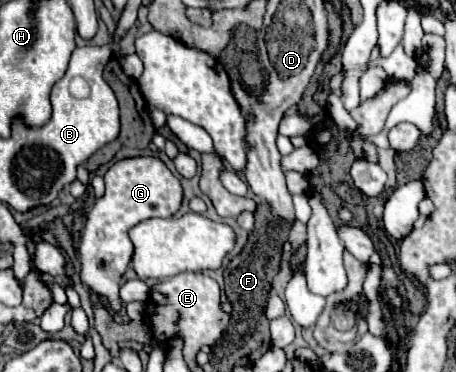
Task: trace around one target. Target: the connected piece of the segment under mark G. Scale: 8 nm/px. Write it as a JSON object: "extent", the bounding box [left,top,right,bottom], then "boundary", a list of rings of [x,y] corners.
{"extent":[78,156,182,310],"boundary":[[[154,156],[116,162],[106,172],[104,182],[106,194],[96,200],[86,214],[78,256],[82,264],[84,286],[104,298],[108,302],[108,308],[120,310],[120,278],[128,270],[134,254],[128,230],[148,218],[172,218],[182,204],[182,186],[176,176],[172,176],[172,172],[162,164],[162,160]]]}

